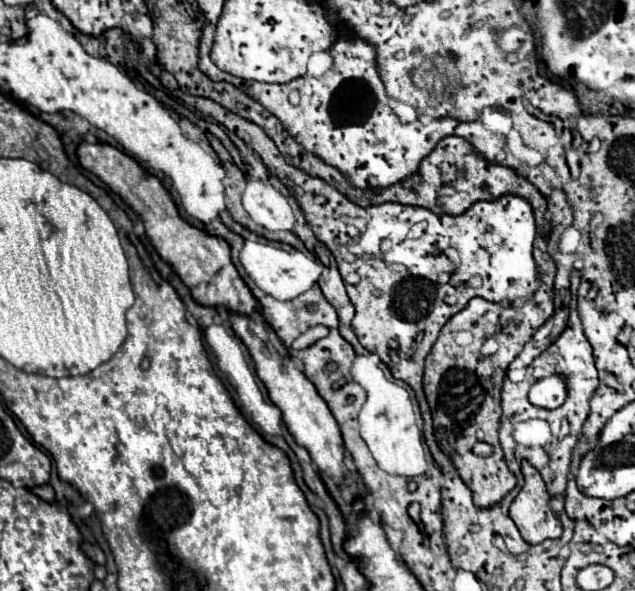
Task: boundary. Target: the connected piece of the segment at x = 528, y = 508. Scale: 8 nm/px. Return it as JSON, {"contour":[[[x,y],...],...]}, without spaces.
{"contour":[[[521,462],[521,470],[525,484],[513,500],[509,514],[517,524],[523,540],[527,544],[539,544],[547,538],[559,538],[561,522],[549,508],[549,494],[541,474],[529,462]]]}

